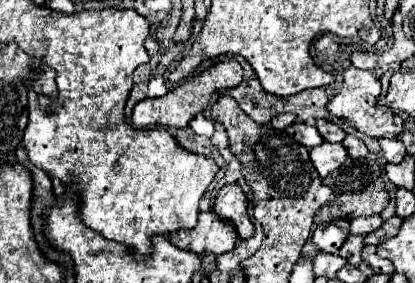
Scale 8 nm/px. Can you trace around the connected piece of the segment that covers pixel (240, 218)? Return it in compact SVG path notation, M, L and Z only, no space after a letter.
M224 185L216 195L212 211L220 219L232 223L240 239L254 235L254 223L248 217L248 199L238 185Z

